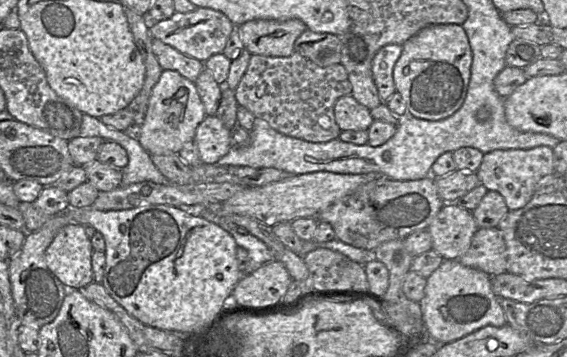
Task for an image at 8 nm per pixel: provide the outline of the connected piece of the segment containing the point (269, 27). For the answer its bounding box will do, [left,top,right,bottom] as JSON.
[239,19,308,57]

